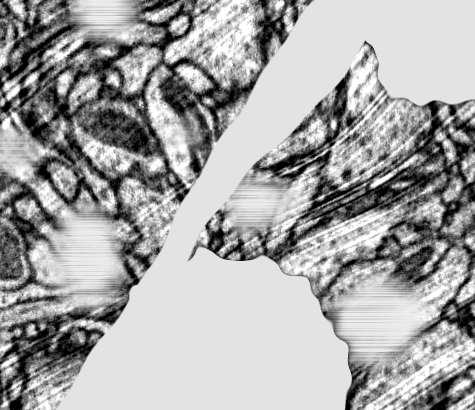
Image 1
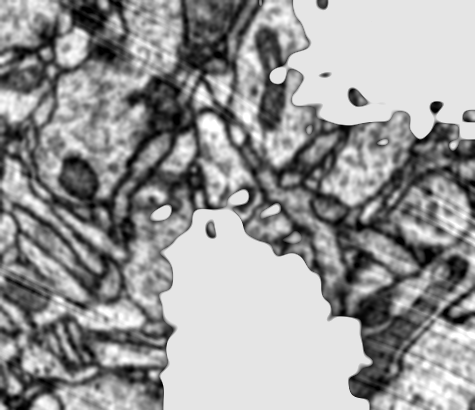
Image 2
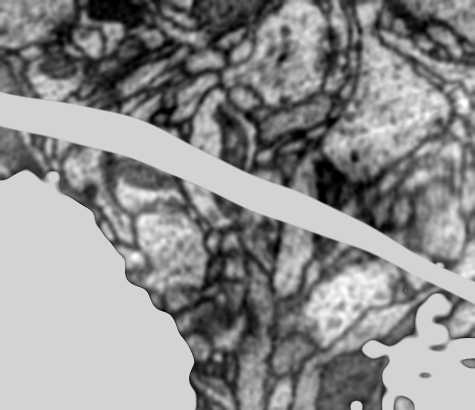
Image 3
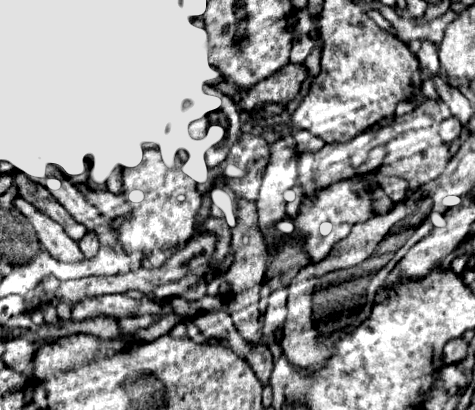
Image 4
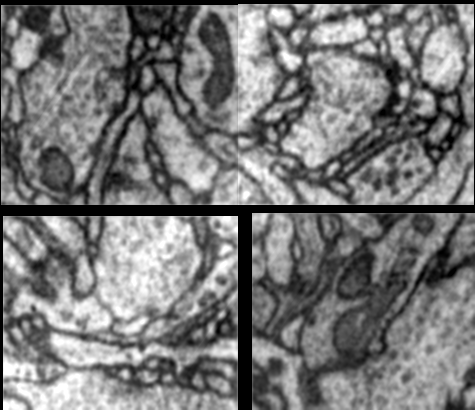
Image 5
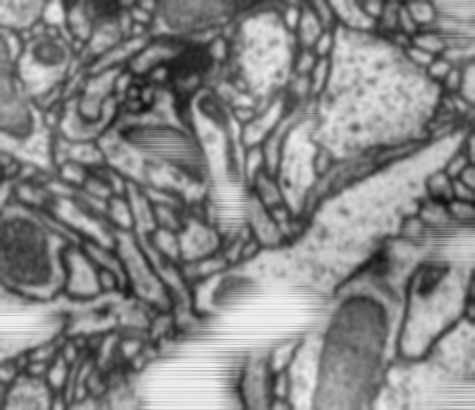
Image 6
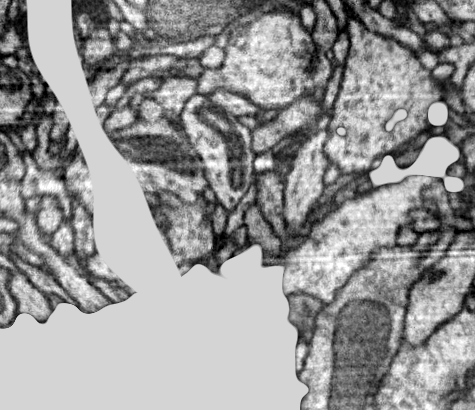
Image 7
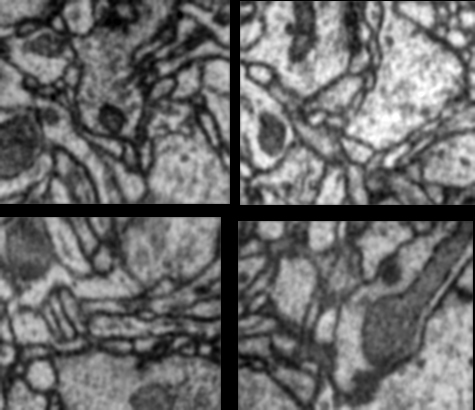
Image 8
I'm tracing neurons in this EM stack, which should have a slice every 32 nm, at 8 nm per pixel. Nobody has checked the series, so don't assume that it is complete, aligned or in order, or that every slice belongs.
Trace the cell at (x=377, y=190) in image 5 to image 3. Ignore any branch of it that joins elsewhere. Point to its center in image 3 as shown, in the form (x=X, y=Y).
(x=444, y=232)

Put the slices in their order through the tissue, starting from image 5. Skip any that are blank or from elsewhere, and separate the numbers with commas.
5, 2, 8, 4, 3, 1, 7, 6

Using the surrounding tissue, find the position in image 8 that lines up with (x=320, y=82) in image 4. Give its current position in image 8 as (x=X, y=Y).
(x=372, y=93)

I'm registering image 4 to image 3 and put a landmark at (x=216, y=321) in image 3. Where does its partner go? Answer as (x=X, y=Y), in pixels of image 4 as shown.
(x=205, y=260)

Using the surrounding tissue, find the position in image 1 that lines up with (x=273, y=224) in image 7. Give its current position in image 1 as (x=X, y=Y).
(x=261, y=231)

